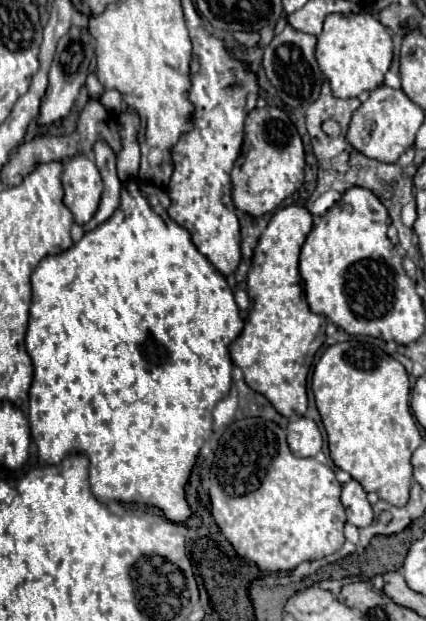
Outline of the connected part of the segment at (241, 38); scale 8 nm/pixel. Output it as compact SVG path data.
M233 33L235 41L247 49L255 47L259 43L259 33Z

